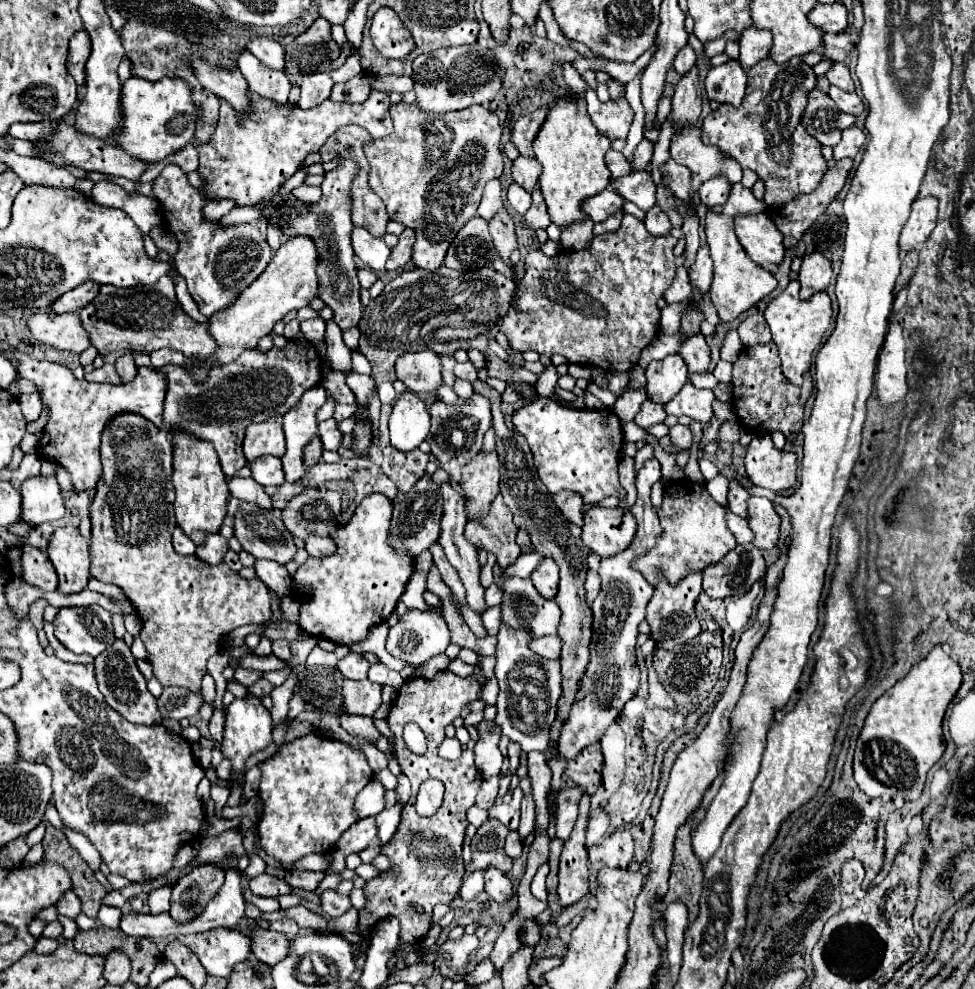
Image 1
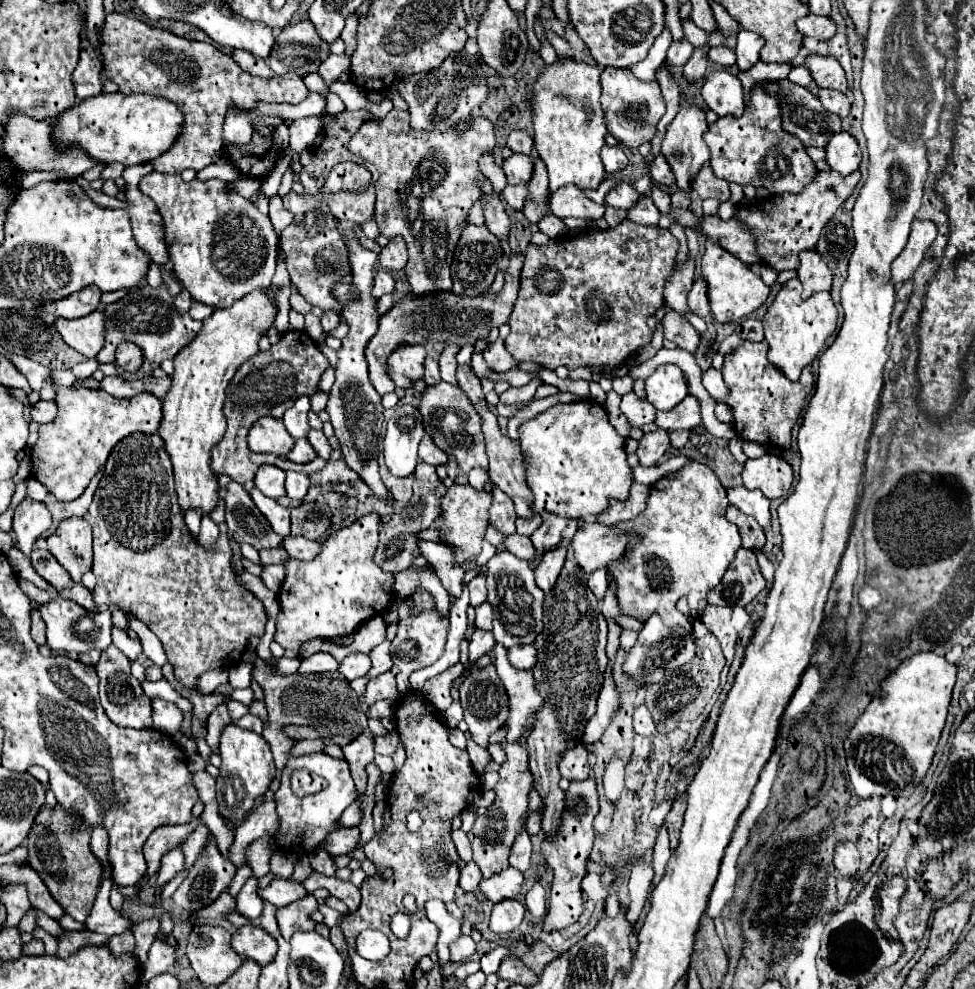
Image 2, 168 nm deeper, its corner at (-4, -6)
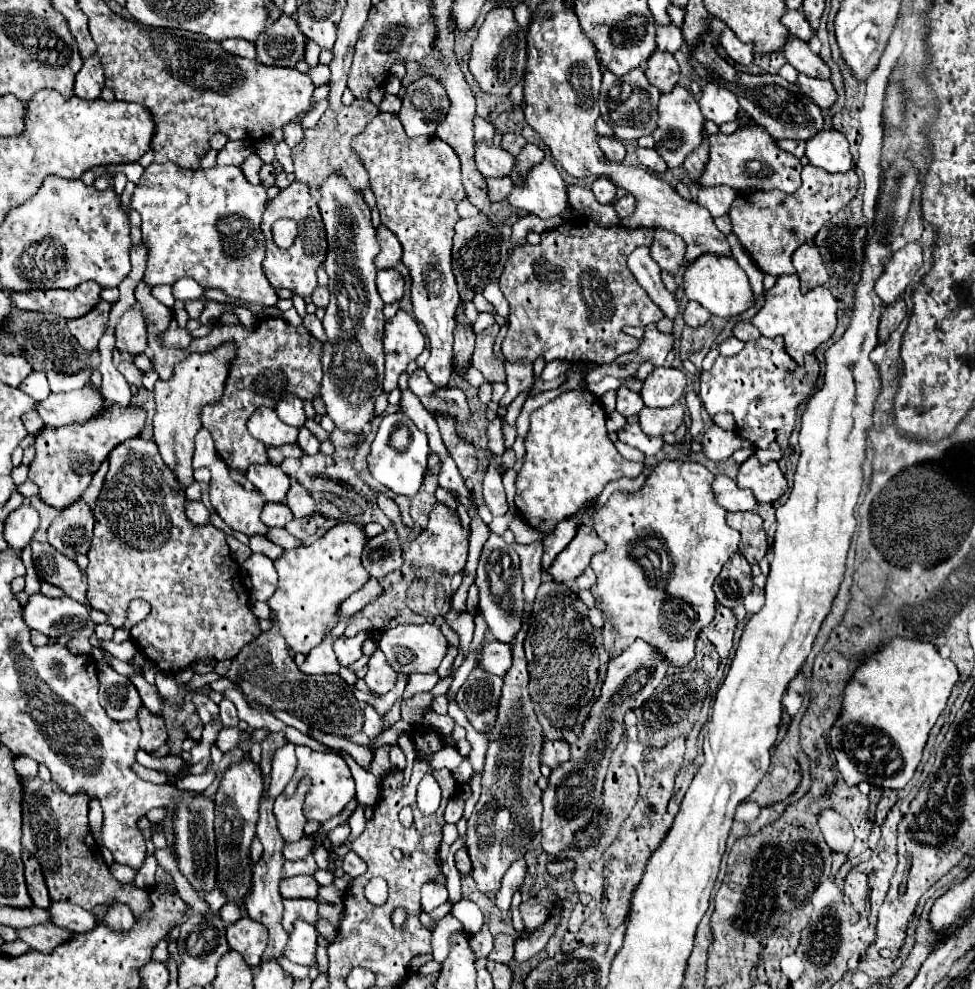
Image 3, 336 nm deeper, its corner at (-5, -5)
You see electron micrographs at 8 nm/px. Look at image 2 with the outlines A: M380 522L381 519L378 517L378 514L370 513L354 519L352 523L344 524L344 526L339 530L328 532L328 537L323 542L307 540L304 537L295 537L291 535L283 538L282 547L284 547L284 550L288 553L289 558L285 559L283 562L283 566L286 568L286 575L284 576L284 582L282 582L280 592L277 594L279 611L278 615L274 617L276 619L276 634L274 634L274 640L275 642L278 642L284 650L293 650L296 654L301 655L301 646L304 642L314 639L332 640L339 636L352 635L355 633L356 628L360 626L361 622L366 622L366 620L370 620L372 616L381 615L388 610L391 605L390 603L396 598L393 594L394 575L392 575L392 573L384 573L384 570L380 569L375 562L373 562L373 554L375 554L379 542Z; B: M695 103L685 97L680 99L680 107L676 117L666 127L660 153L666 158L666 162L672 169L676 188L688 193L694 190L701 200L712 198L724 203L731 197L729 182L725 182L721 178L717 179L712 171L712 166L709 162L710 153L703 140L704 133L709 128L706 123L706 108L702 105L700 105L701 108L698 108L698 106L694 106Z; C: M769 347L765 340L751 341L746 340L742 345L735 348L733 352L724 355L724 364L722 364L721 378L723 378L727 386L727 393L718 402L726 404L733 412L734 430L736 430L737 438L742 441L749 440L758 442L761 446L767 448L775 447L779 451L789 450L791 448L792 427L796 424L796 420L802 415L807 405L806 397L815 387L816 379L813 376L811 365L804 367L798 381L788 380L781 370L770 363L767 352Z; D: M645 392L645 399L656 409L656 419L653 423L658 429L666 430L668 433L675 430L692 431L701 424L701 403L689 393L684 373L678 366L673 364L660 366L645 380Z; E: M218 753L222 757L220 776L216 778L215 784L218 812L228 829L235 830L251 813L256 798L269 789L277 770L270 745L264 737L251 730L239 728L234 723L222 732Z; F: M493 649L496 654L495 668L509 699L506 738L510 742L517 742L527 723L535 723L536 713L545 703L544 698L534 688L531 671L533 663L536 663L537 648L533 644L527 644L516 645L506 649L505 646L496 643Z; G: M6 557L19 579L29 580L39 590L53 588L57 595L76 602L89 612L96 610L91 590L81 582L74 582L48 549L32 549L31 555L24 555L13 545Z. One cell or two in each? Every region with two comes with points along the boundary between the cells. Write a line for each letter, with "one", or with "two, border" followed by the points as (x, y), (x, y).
A: two, border (322, 542), (321, 547), (311, 559), (303, 560), (289, 557)
B: two, border (708, 161), (696, 171), (690, 181), (691, 189)
C: one
D: two, border (689, 393), (670, 409), (656, 411)
E: one
F: two, border (507, 649), (508, 661), (512, 665), (521, 669), (530, 669)
G: two, border (29, 555), (33, 569), (52, 587)

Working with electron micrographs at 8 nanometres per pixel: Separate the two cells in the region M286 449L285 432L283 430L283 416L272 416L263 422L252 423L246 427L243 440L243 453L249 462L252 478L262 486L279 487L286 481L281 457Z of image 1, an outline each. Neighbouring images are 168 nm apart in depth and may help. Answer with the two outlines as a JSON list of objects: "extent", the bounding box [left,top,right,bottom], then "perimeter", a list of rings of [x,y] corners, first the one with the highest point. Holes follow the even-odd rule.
[{"extent":[243,416,285,463],"perimeter":[[[272,416],[268,420],[246,427],[243,453],[249,463],[266,455],[281,458],[285,454],[285,449],[283,416]]]},{"extent":[249,455,286,487],"perimeter":[[[266,455],[249,463],[251,476],[262,486],[279,487],[286,481],[281,458]]]}]

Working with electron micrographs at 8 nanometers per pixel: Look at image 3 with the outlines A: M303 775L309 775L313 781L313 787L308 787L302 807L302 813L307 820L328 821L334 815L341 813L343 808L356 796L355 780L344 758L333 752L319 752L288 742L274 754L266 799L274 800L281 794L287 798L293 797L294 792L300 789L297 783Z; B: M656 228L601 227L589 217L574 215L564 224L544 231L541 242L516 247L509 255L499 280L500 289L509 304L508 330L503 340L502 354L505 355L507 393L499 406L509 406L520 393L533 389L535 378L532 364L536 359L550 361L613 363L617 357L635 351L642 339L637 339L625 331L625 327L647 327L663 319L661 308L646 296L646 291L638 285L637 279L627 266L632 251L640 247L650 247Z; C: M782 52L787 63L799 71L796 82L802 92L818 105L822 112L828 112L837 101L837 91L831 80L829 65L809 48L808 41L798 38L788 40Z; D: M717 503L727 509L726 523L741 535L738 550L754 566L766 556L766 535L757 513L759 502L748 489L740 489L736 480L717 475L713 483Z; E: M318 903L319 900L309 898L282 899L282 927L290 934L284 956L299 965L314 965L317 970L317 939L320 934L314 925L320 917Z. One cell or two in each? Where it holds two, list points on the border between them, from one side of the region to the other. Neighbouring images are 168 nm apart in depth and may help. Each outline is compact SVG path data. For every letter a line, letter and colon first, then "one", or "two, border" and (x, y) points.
A: two, border (296, 746), (296, 767), (284, 786), (282, 793)
B: two, border (506, 362), (528, 360), (531, 364)
C: two, border (799, 74), (804, 73), (807, 76), (829, 80)
D: two, border (728, 512), (746, 510), (756, 512)
E: two, border (313, 925), (299, 917), (294, 922), (290, 934)

